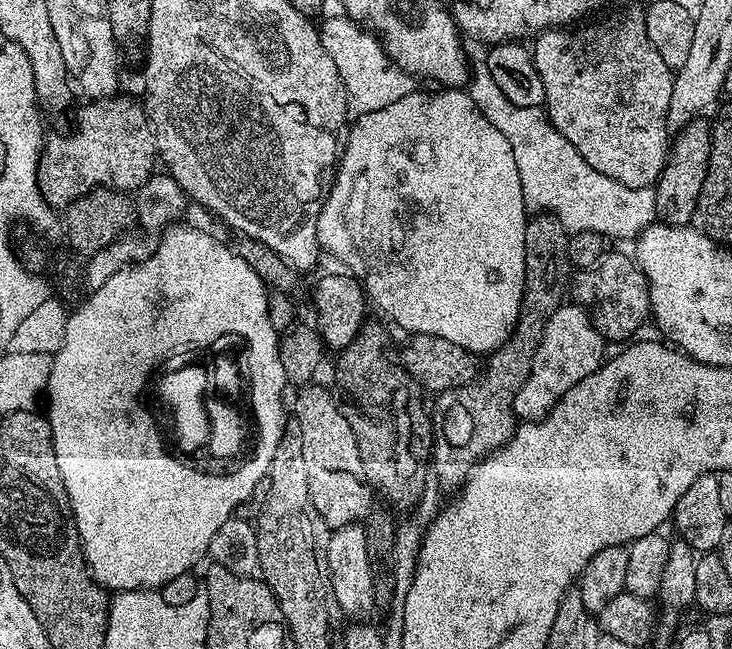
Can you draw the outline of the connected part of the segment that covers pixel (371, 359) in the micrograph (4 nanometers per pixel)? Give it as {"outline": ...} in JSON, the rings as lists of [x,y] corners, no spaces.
{"outline":[[[365,322],[354,342],[337,355],[334,395],[342,418],[354,430],[364,479],[390,503],[411,505],[417,499],[418,486],[430,479],[432,421],[420,385],[403,363],[395,364],[387,352],[387,330],[380,324]]]}

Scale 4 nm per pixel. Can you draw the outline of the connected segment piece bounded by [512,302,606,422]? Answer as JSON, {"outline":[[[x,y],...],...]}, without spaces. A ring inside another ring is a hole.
{"outline":[[[575,302],[561,304],[554,314],[550,314],[550,322],[546,322],[546,330],[542,334],[542,342],[538,342],[530,374],[514,398],[512,408],[517,417],[524,422],[544,419],[573,386],[600,368],[606,359],[604,347],[606,341],[592,324],[588,309],[581,308]]]}

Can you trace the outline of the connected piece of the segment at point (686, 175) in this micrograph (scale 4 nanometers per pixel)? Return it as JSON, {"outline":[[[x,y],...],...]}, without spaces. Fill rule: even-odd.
{"outline":[[[697,118],[675,133],[668,159],[655,182],[657,194],[657,217],[666,224],[692,224],[694,206],[698,194],[702,194],[702,182],[706,182],[706,170],[710,166],[712,128],[707,119]]]}

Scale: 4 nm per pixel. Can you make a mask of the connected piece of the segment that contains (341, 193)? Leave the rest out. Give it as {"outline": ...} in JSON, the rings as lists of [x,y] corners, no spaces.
{"outline":[[[417,90],[390,102],[383,110],[374,110],[374,114],[357,116],[347,129],[348,141],[343,141],[342,151],[334,169],[334,179],[316,213],[314,227],[316,241],[321,249],[328,252],[351,275],[364,285],[364,291],[371,303],[376,304],[397,324],[405,328],[408,334],[417,336],[437,336],[462,346],[473,354],[491,354],[507,342],[516,328],[520,317],[520,307],[524,301],[524,279],[526,278],[526,226],[530,219],[524,207],[521,179],[518,176],[514,151],[501,130],[492,126],[483,117],[477,106],[464,90],[439,90],[440,92],[423,92]]]}

